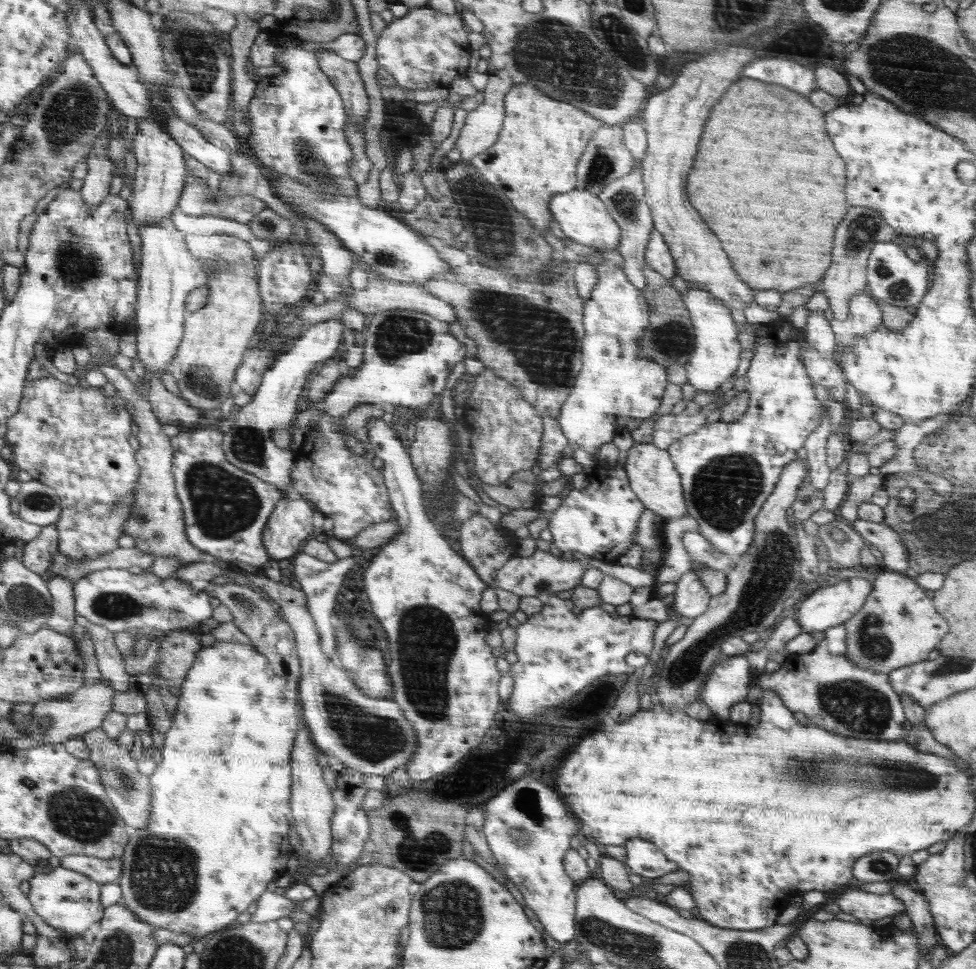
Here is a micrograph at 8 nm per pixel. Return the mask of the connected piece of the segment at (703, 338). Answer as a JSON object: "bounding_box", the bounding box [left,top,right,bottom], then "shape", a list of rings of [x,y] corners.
{"bounding_box":[681,281,742,393],"shape":[[[686,281],[686,285],[688,289],[681,293],[681,297],[695,329],[695,348],[683,368],[687,372],[687,383],[690,386],[700,392],[714,393],[720,384],[724,384],[736,372],[742,348],[738,344],[738,334],[726,304],[722,304],[713,293],[698,288],[696,284],[692,286]]]}

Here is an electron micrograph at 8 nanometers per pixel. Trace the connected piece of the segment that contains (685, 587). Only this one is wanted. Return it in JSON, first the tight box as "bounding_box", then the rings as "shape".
{"bounding_box":[673,568,711,619],"shape":[[[694,568],[680,577],[673,594],[674,611],[693,619],[707,610],[711,598],[707,588],[698,580],[698,575],[694,574]]]}

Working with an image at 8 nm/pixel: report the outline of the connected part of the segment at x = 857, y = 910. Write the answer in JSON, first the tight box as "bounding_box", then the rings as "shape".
{"bounding_box":[835,890,906,924],"shape":[[[850,890],[835,900],[842,912],[852,914],[860,921],[879,924],[892,916],[906,912],[904,902],[892,893],[874,894]]]}

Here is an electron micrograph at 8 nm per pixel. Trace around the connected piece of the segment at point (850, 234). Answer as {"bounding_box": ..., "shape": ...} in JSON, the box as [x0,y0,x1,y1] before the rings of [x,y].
{"bounding_box":[819,206,900,321],"shape":[[[852,206],[850,216],[838,228],[838,244],[834,244],[834,268],[826,271],[826,280],[820,280],[819,289],[828,297],[830,317],[844,321],[849,317],[851,300],[868,287],[868,262],[876,243],[894,241],[900,235],[884,219],[881,212],[864,206]]]}

